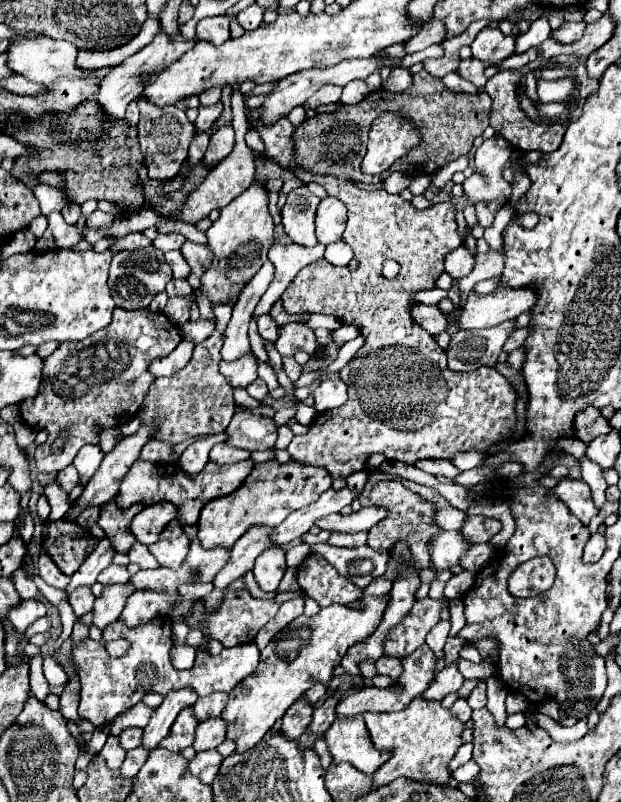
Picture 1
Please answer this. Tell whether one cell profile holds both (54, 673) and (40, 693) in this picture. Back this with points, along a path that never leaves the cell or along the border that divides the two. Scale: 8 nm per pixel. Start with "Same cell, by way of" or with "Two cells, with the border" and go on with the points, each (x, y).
Two cells, with the border (44, 658), (44, 676), (46, 677), (46, 680), (49, 683), (50, 687)

